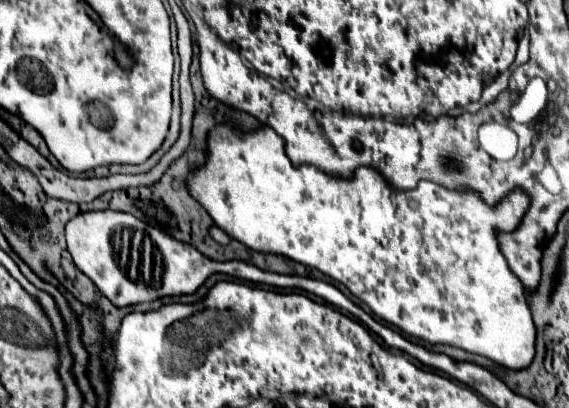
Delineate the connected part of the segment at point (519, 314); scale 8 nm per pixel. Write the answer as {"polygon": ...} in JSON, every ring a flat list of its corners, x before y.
{"polygon":[[216,126,212,130,212,136,208,138,208,158,206,164,200,170,192,172,194,176,188,176,188,190,190,194,208,210,208,214,214,218,214,224,218,228,222,228,224,232,228,232,230,238,240,240,242,244,246,244,252,250,258,252,272,252,272,254,282,254,286,258,292,258,304,266,316,268,322,274,330,276,332,280,344,284,356,298,360,298,376,316,380,316,382,320,386,320,388,324,394,324,396,328,400,328,402,332,422,338,430,344,448,344,448,346,456,346,456,348,464,348,472,354,480,354,486,356,510,370,520,370,526,368,532,358,534,358,534,340,536,340,536,330,534,330,534,322,530,316,530,308,526,302,526,290,524,286,516,280,516,276,512,274,512,270,508,268,500,248,498,248,498,240,496,240,496,228,510,232,514,230,526,208,528,208,528,196,522,190,512,192,510,196,506,196,502,200,502,204,494,210,492,206,484,204,474,192,470,190,460,190,460,192,450,192,444,186,438,186,434,182,426,182,422,180,418,184,418,188,414,190,394,190,376,170,372,172,372,168,358,168,354,178,350,180,342,180,342,178,332,178,324,172,320,172,316,166,304,164,304,166,294,166,290,162,290,158,284,152,284,140,272,132,272,128,262,126,258,132,250,132,250,134,242,134,238,130,230,130,228,126,220,128]]}

